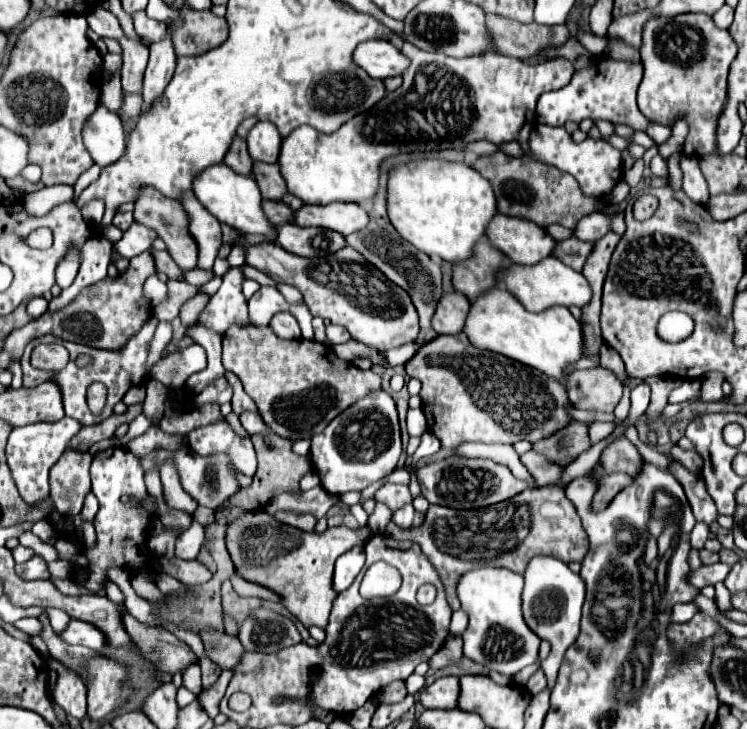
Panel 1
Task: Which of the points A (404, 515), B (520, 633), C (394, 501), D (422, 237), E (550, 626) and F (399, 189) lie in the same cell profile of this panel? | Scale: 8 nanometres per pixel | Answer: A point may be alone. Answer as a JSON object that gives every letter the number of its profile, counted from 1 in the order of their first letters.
{"A":1,"B":2,"C":3,"D":4,"E":5,"F":4}

